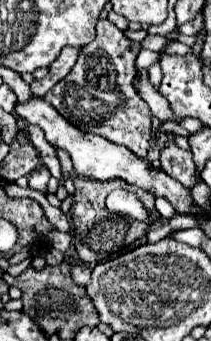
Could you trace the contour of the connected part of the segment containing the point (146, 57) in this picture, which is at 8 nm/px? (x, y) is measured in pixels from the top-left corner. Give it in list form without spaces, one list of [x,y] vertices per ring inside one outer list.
[[[140,50],[140,54],[138,54],[138,60],[136,60],[136,68],[138,70],[146,70],[146,68],[150,68],[152,64],[156,64],[160,60],[160,54],[158,52],[152,52],[152,50]]]

